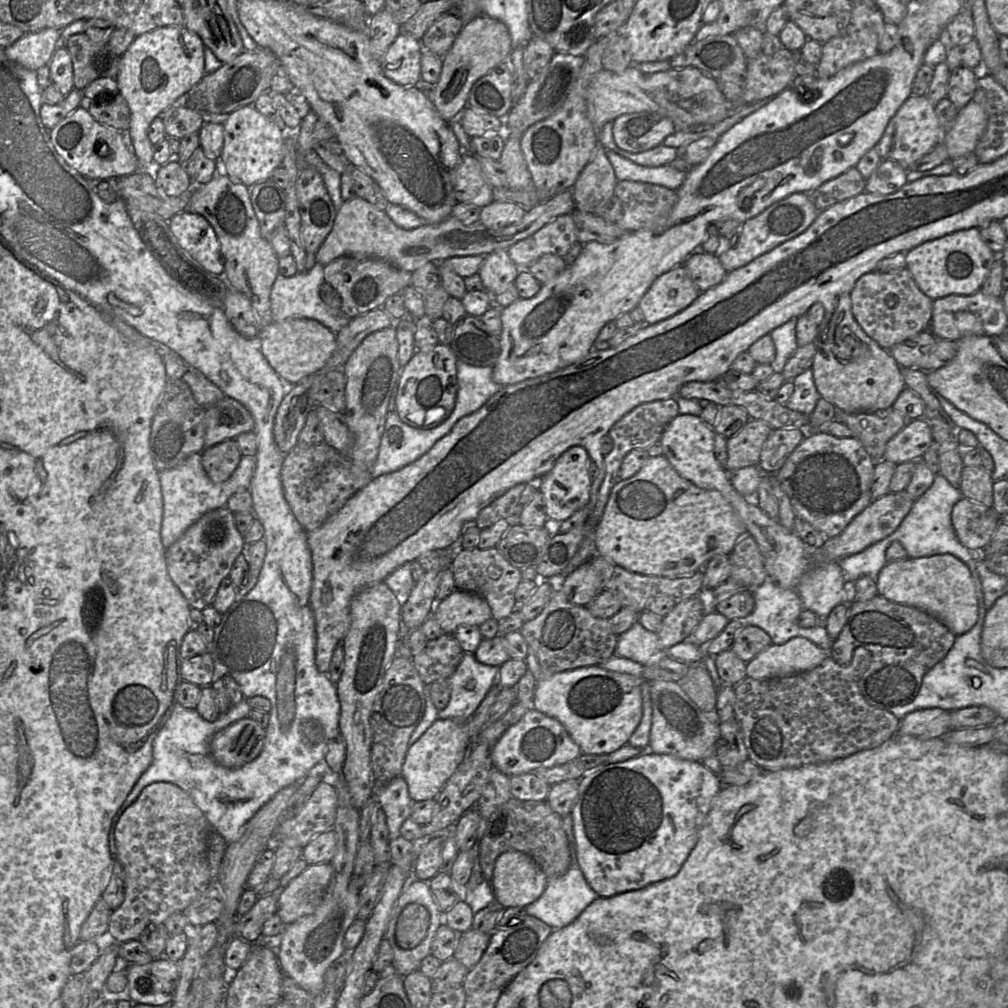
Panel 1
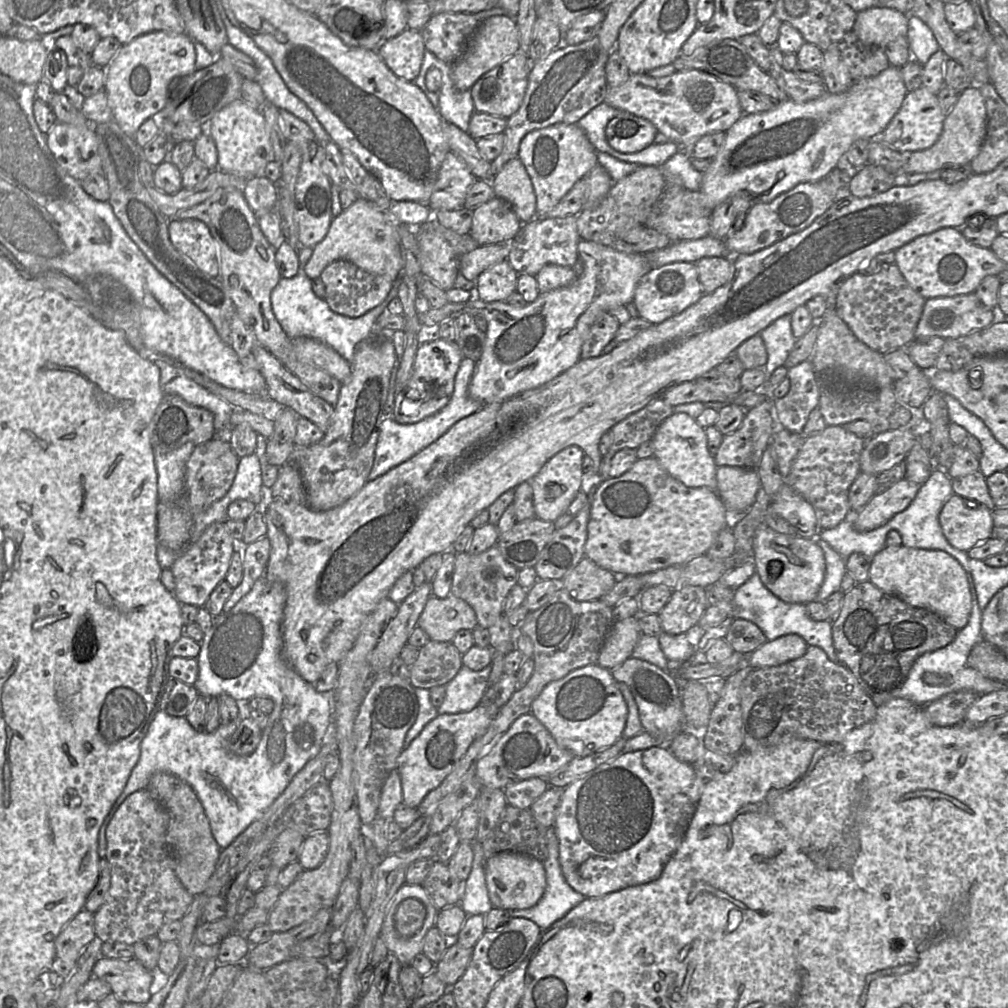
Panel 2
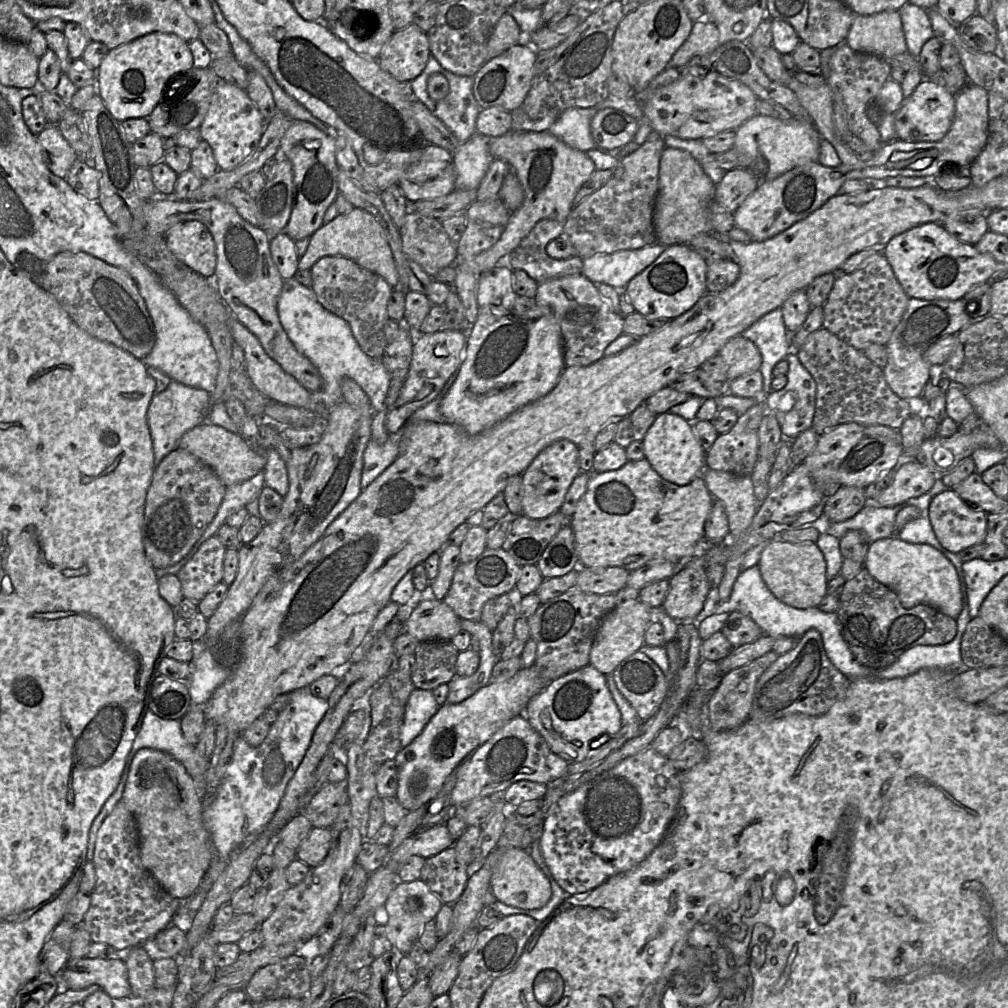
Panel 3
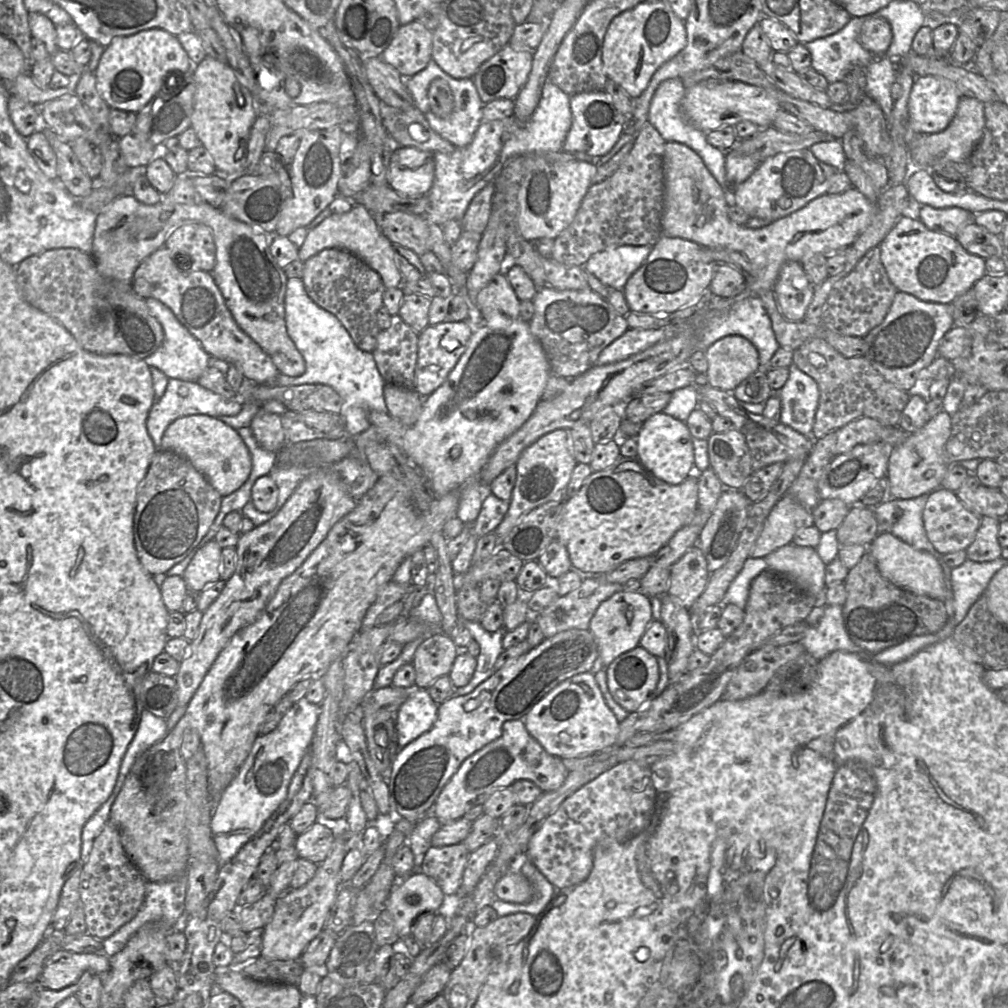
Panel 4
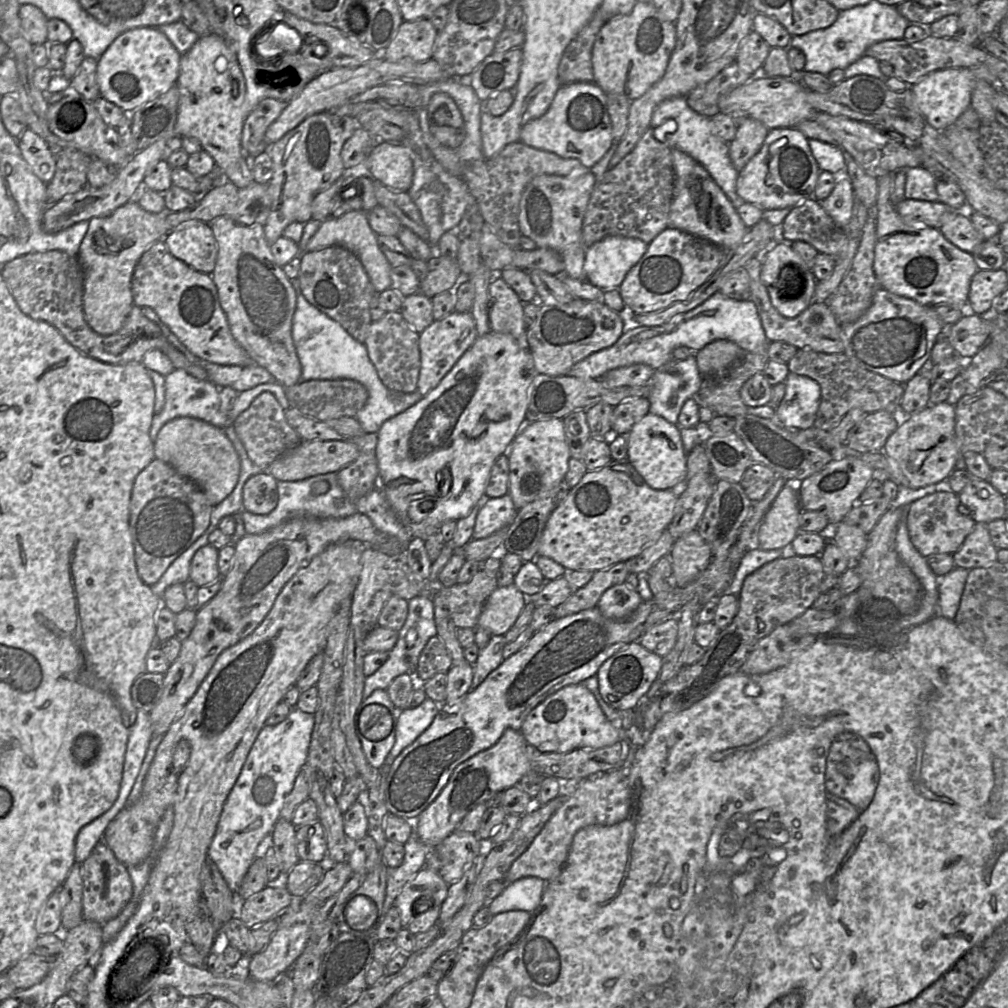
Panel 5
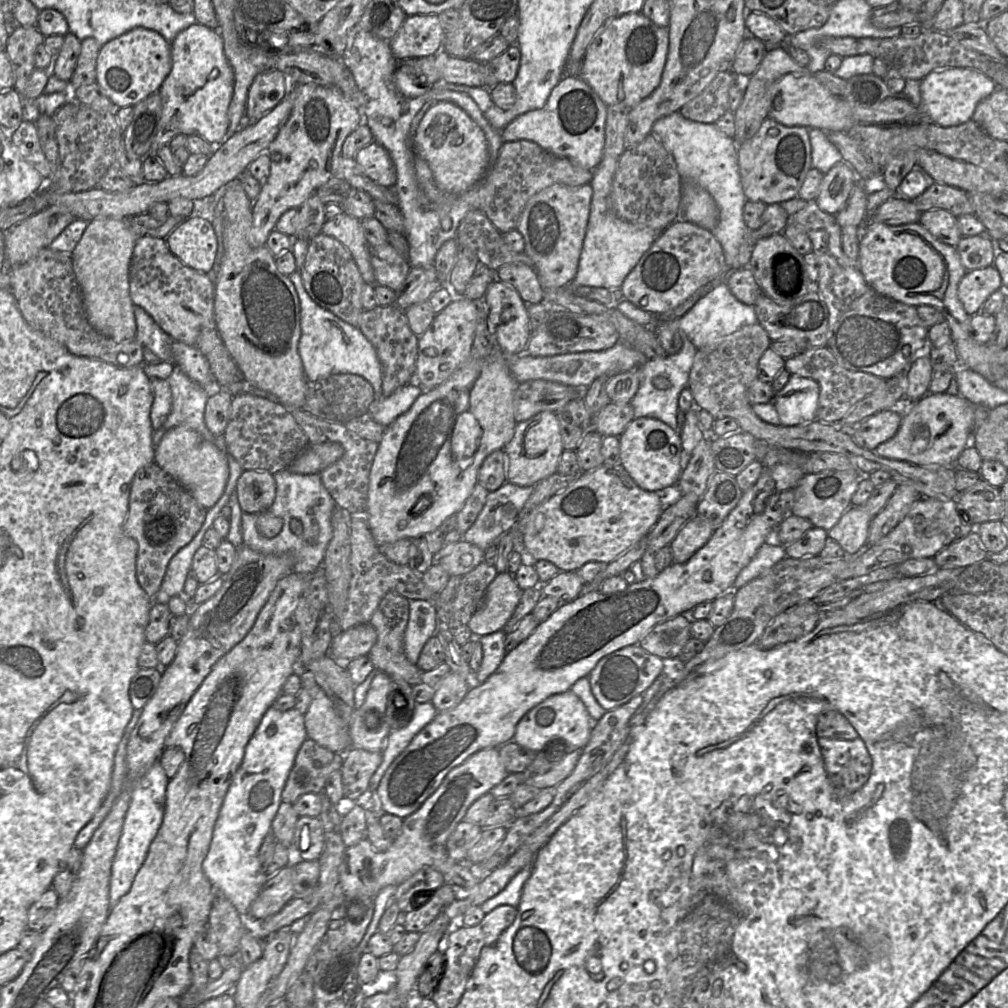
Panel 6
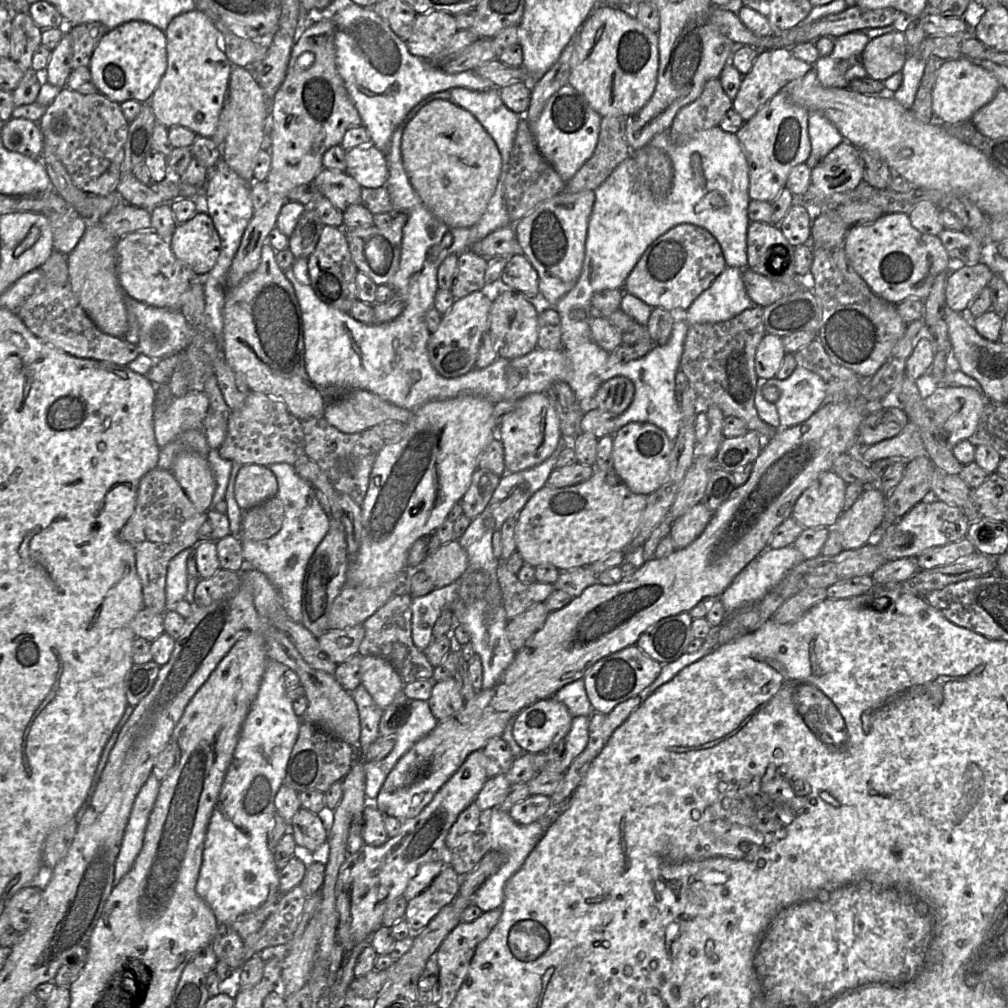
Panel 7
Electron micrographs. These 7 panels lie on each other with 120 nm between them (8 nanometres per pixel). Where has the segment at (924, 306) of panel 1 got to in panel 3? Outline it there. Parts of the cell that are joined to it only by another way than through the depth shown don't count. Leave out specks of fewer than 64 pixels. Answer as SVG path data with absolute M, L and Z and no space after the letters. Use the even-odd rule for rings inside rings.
M878 252L852 273L837 274L823 306L823 328L859 351L872 343L885 346L901 320L908 301L909 296L896 279L891 265Z

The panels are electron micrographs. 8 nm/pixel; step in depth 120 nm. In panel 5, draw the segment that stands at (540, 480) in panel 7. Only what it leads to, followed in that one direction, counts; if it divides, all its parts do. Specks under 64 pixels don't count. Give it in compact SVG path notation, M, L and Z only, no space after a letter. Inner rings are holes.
M509 493L496 498L483 498L472 538L483 539L507 528L513 523L517 512Z

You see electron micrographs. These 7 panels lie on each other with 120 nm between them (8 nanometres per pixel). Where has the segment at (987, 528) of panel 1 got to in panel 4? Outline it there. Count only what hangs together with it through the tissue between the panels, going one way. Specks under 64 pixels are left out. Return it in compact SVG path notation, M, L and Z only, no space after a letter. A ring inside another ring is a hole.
M942 486L929 493L923 509L923 524L927 538L933 547L943 555L965 550L971 545L980 526L980 518L980 516L965 507L955 492Z

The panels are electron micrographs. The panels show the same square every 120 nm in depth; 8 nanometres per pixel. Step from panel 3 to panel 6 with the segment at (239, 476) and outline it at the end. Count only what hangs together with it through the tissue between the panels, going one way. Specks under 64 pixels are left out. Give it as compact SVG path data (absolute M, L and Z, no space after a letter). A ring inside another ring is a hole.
M188 426L168 430L154 448L154 463L177 481L205 509L212 508L224 493L229 468L227 454Z

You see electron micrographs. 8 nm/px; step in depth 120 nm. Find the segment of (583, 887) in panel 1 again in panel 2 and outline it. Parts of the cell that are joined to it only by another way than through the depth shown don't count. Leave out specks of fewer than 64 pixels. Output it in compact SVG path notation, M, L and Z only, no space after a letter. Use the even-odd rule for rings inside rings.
M553 827L546 833L548 856L543 861L547 888L541 900L533 907L512 910L512 917L523 917L535 922L542 930L547 930L563 918L586 897L575 891L565 880L559 862L559 842Z

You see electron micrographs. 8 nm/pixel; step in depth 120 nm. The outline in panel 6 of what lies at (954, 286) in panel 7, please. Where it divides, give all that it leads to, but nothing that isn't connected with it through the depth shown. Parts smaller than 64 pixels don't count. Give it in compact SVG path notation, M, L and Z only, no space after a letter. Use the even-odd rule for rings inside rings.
M993 266L967 271L958 284L958 297L970 316L977 314L984 301L1002 286L999 271Z

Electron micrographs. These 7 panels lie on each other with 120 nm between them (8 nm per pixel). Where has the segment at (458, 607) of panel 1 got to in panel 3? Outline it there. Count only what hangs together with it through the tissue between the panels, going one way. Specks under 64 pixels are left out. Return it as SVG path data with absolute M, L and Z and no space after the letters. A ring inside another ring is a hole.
M422 597L407 619L404 632L419 642L451 640L461 630L461 618L444 601Z

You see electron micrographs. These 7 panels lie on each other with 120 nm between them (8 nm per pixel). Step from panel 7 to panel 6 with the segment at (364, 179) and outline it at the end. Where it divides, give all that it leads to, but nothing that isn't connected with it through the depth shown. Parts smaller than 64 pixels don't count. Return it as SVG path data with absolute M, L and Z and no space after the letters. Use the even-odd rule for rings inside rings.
M373 141L356 154L354 160L363 172L377 184L393 188L397 175L395 166L387 150L379 143Z

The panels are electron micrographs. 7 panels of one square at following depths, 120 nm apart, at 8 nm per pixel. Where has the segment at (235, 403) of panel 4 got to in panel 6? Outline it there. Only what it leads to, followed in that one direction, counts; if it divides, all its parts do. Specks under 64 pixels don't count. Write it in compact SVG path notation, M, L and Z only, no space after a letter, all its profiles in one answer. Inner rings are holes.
M175 366L167 381L172 392L172 408L163 425L153 432L154 448L168 430L182 425L213 443L215 435L209 431L204 420L208 392Z

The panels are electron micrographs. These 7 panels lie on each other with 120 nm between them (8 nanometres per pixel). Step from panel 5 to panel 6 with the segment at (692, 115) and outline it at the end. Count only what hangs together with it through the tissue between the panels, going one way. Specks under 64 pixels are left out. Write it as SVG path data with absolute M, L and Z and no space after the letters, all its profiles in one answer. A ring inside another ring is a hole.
M680 111L673 112L655 121L651 132L654 138L673 155L682 178L682 189L684 183L693 183L709 192L717 203L719 220L714 229L710 231L712 231L723 248L727 267L731 271L748 267L753 250L749 243L749 233L751 230L749 230L743 218L743 208L748 200L741 183L738 166L738 145L734 138L728 137L721 132L716 123L692 121L685 118Z

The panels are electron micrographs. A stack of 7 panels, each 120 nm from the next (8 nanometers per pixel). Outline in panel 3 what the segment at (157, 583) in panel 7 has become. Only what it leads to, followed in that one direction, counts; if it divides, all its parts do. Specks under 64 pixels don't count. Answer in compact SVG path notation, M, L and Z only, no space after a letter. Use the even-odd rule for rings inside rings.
M177 447L156 465L147 491L142 542L154 569L167 568L182 560L215 517L226 486L205 462Z

